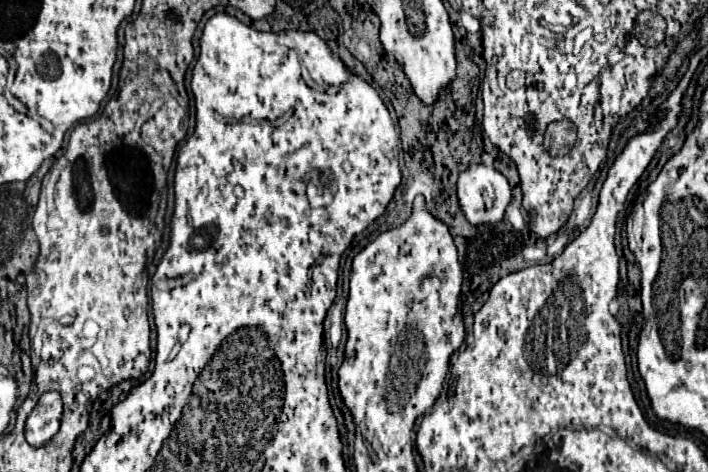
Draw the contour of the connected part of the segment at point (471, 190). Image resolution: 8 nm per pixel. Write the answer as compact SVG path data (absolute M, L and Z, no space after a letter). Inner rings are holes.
M483 164L461 172L457 194L461 210L473 226L501 222L511 202L511 186L507 178Z

